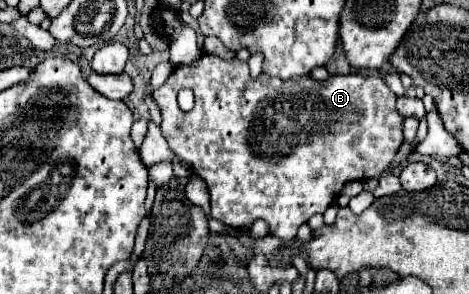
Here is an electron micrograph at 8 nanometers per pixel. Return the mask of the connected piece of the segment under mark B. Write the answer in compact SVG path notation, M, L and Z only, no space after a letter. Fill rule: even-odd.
M207 54L201 56L199 60L195 60L195 64L191 66L177 66L173 70L173 74L167 78L167 82L157 88L153 92L153 100L157 102L163 122L161 122L161 130L163 130L163 138L167 140L169 148L189 164L189 168L205 180L207 190L211 194L211 216L229 224L229 226L251 226L255 220L265 220L271 226L271 234L277 238L283 238L285 242L291 242L297 234L297 228L301 224L305 224L313 214L323 214L329 204L333 202L333 198L341 192L341 188L351 182L351 180L365 180L365 178L379 178L385 168L389 166L389 162L395 158L401 142L403 142L403 132L401 132L401 116L395 108L395 94L389 90L389 86L379 78L379 76L361 76L361 74L331 74L325 80L313 80L311 76L297 76L297 78L289 78L289 80L281 80L281 78L273 78L269 74L259 74L259 78L251 78L247 62L241 62L237 58L233 60L223 60L219 56ZM181 88L189 88L195 94L195 106L189 112L181 112L179 104L177 104L177 92Z

